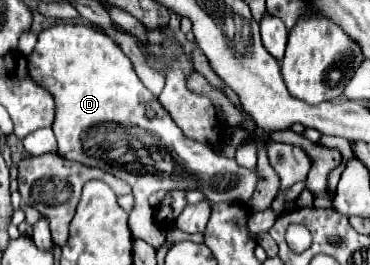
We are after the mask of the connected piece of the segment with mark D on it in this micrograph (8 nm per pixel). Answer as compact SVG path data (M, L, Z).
M55 24L39 34L35 50L27 56L29 74L47 88L55 98L55 122L53 132L59 142L59 154L101 170L125 178L133 190L135 203L129 213L129 230L135 238L145 240L153 248L159 248L165 240L165 232L157 228L152 208L147 208L147 200L157 190L203 190L211 204L217 202L247 202L257 188L257 170L241 168L233 158L217 154L207 144L185 138L183 132L169 118L167 110L159 100L149 94L143 82L137 78L131 60L121 52L117 42L105 32L81 26L81 24Z

